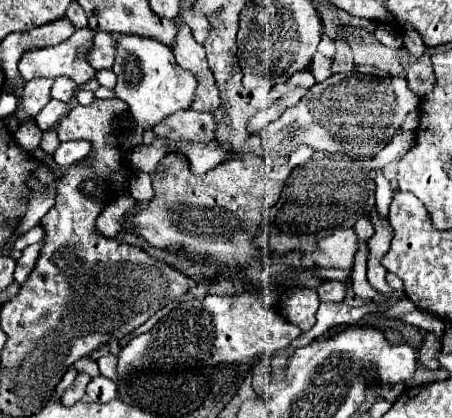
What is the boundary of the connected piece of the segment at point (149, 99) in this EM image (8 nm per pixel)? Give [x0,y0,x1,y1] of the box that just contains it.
[115,35,197,127]

